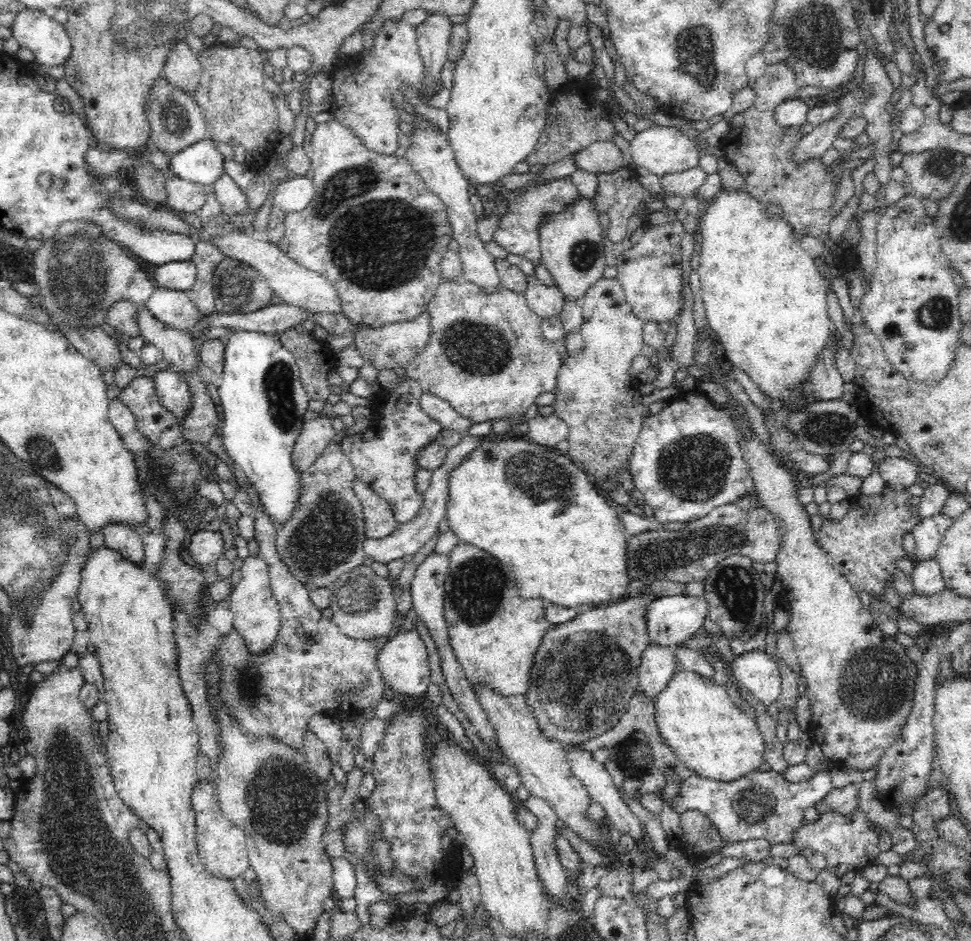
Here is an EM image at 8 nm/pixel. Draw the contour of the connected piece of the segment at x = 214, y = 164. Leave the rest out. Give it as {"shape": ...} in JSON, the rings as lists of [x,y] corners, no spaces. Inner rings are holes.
{"shape":[[[206,136],[199,143],[171,156],[170,175],[212,186],[216,179],[224,176],[224,162],[210,136]]]}

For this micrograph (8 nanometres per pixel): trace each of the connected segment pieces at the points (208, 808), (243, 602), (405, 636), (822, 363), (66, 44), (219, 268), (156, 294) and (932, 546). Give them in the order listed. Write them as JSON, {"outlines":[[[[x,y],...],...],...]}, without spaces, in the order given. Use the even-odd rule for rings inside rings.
{"outlines":[[[[200,781],[194,785],[191,805],[195,811],[196,841],[199,857],[206,871],[222,880],[236,880],[249,868],[249,853],[244,831],[232,826],[232,821],[220,810],[216,800],[216,787],[212,781]]],[[[246,557],[238,564],[229,609],[233,612],[233,626],[240,633],[245,647],[252,655],[260,655],[272,650],[280,628],[280,611],[277,598],[271,589],[271,578],[267,562],[256,557]]],[[[414,627],[389,638],[382,652],[376,657],[376,666],[381,672],[385,684],[392,688],[398,698],[404,694],[424,695],[428,686],[432,684],[428,666],[428,652]]],[[[834,333],[830,334],[823,351],[820,352],[816,366],[812,368],[809,384],[814,400],[838,400],[842,398],[843,384],[841,373],[836,365],[836,348],[838,339],[834,339]]],[[[24,7],[12,22],[14,38],[22,48],[34,52],[35,62],[60,66],[70,56],[72,45],[65,26],[53,20],[52,13]]],[[[230,257],[216,265],[214,280],[215,310],[218,312],[254,312],[275,302],[267,280],[246,263]]],[[[156,287],[144,305],[156,320],[170,328],[188,331],[196,324],[196,305],[186,291]]],[[[942,514],[922,519],[911,532],[911,538],[915,540],[916,544],[914,561],[934,559],[944,533],[953,522],[950,517]]]]}

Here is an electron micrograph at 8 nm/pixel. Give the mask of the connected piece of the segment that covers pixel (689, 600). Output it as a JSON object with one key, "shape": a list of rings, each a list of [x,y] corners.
{"shape":[[[704,596],[656,597],[646,609],[651,643],[672,649],[690,640],[709,616],[709,604]]]}

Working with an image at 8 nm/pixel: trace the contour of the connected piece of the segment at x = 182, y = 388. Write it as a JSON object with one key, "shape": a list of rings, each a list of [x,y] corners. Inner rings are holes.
{"shape":[[[171,369],[156,372],[154,387],[163,408],[181,419],[188,414],[192,406],[192,392],[186,374]]]}

